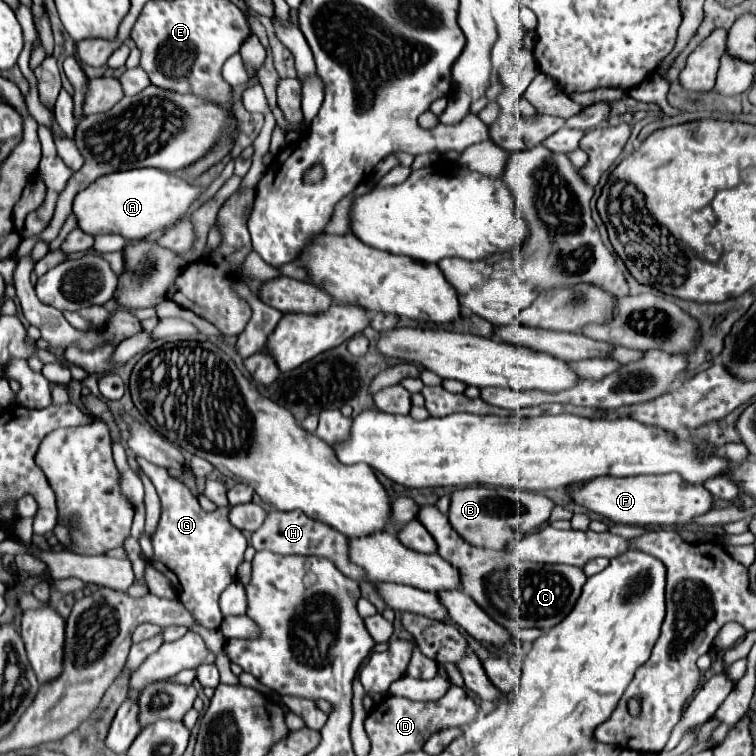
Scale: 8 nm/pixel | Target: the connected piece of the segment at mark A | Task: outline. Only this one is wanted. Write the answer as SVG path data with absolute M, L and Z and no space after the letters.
M140 168L106 174L74 196L72 212L82 232L90 236L118 234L126 240L148 238L160 228L170 228L200 196L202 188L158 168Z

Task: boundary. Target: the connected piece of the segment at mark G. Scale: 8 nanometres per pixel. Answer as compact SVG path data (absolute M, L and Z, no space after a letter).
M140 456L136 458L136 462L150 478L162 500L160 524L152 538L152 564L172 582L182 604L188 604L188 610L196 612L193 613L196 621L207 629L218 630L222 622L218 598L224 588L236 578L236 570L242 564L242 556L248 542L244 534L226 520L228 508L204 512L196 496L180 480L172 478L166 468L154 466Z

